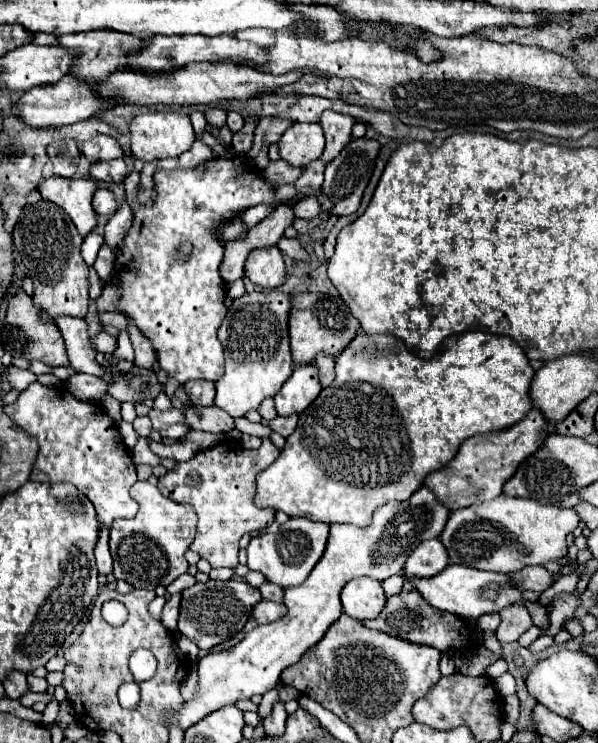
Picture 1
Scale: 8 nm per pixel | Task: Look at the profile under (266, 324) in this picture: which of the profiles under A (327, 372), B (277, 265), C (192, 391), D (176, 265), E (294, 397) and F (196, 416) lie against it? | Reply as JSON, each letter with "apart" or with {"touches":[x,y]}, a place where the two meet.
{"A":"apart","B":{"touches":[269,289]},"C":{"touches":[214,393]},"D":{"touches":[221,346]},"E":{"touches":[285,381]},"F":{"touches":[224,410]}}

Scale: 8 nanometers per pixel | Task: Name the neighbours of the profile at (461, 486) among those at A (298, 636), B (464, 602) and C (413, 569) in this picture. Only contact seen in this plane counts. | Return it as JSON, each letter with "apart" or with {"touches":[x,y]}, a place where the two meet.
{"A":{"touches":[435,498]},"B":"apart","C":"apart"}

